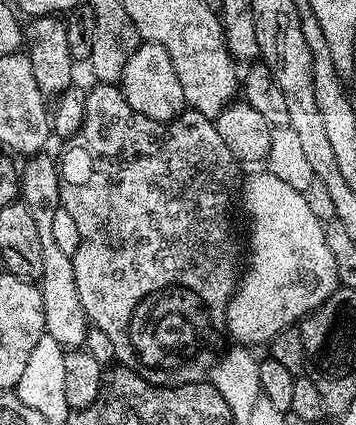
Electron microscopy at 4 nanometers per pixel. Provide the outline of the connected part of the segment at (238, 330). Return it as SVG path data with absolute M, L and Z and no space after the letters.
M267 172L261 174L252 174L248 179L246 177L242 182L242 190L244 186L244 210L248 213L248 218L252 221L252 231L248 234L248 267L243 267L242 273L238 278L238 285L232 294L232 298L228 302L228 317L226 319L226 330L230 335L236 337L235 341L240 344L252 344L248 342L267 343L280 330L286 330L295 327L297 323L308 317L313 310L317 310L325 300L338 288L338 279L336 277L336 265L334 264L334 256L330 256L330 246L326 244L326 236L324 235L326 226L318 220L318 216L314 216L314 212L310 209L308 196L305 191L290 188L290 184L283 183L276 176Z

